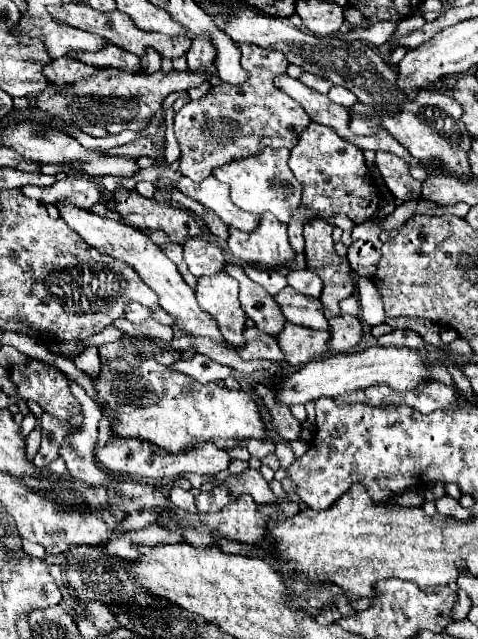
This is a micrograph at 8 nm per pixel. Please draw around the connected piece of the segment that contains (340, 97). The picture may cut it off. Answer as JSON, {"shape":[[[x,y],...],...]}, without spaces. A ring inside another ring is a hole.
{"shape":[[[334,87],[334,89],[328,93],[328,97],[330,97],[334,103],[344,105],[344,107],[352,107],[352,105],[358,101],[358,99],[354,99],[352,91],[346,91],[346,87]]]}

